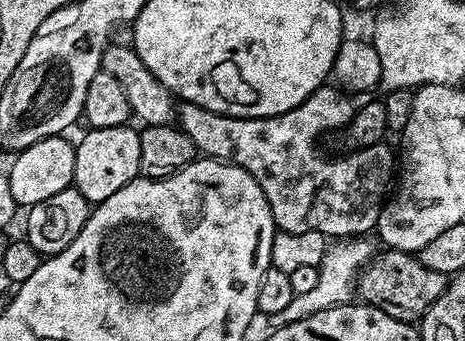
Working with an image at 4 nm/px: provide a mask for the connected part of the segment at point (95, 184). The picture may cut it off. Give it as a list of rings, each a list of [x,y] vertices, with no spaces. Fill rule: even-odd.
[[[127,124],[116,128],[90,128],[82,139],[77,139],[74,147],[76,168],[74,169],[73,189],[80,192],[91,204],[108,200],[112,192],[120,192],[124,184],[139,177],[140,133]]]

